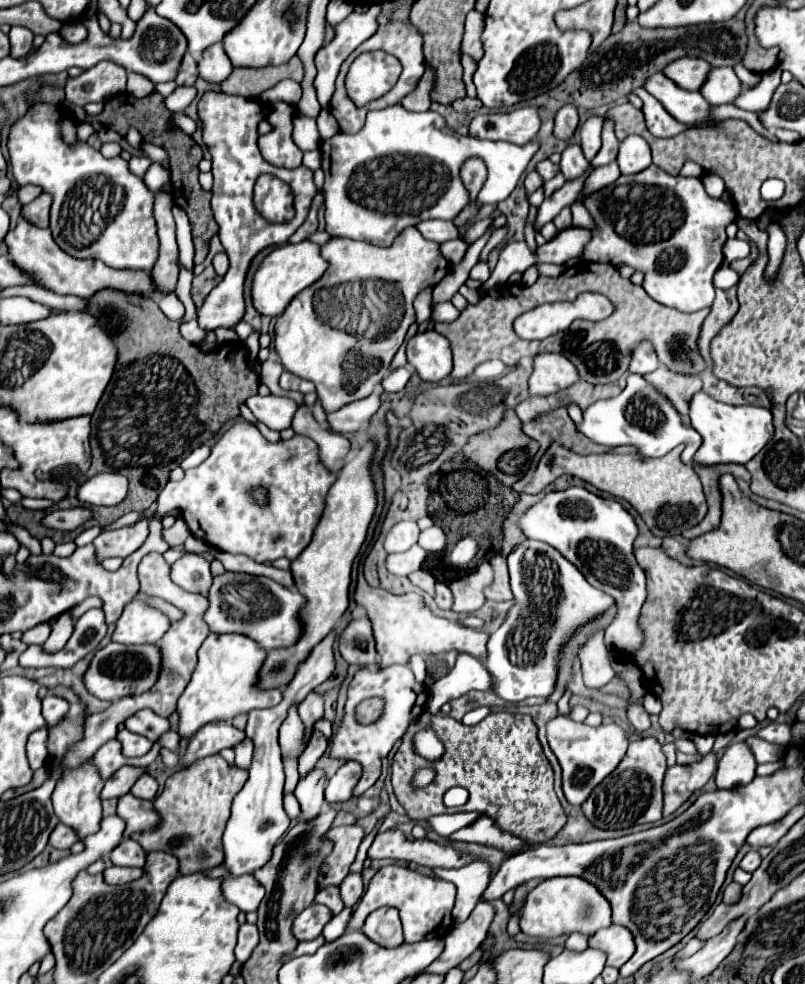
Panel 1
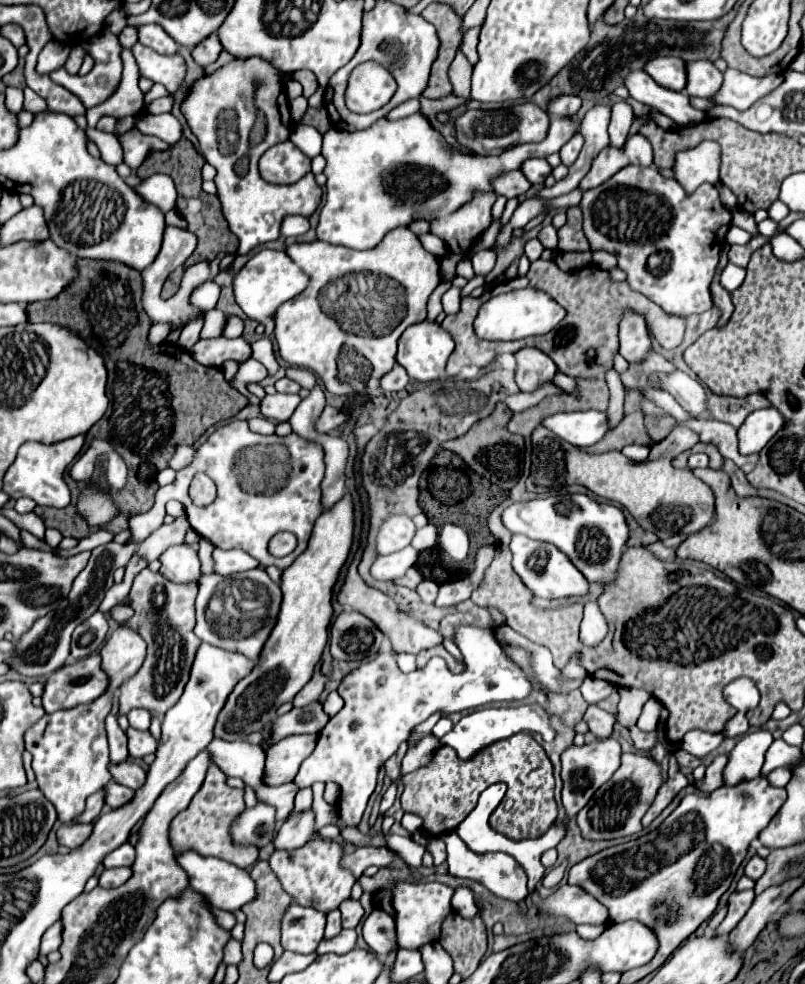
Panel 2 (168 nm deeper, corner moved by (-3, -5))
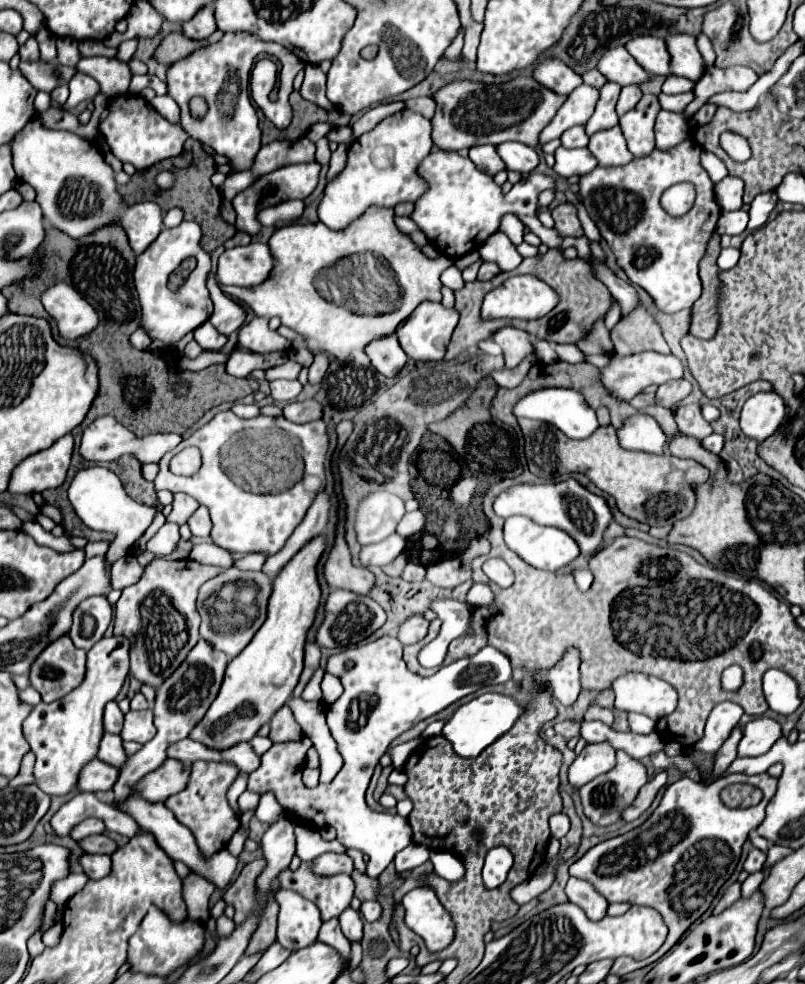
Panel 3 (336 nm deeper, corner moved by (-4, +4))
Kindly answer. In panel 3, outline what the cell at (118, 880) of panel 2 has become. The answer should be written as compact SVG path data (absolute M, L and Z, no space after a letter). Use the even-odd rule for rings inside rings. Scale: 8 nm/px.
M83 854L79 864L83 866L83 872L89 876L89 880L99 880L101 876L109 874L111 858L107 854Z

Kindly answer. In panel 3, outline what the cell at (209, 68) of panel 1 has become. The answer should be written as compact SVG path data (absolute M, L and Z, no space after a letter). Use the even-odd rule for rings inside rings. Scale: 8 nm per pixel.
M205 6L201 8L201 12L197 12L197 16L193 16L193 20L187 20L183 24L183 34L193 40L203 40L209 34L213 34L215 28L217 26L213 18L213 6Z

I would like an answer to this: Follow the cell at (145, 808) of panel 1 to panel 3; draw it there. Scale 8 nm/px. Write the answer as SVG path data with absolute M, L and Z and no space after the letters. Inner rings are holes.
M93 760L81 768L81 776L77 782L77 788L83 792L101 792L111 790L117 780L117 768L109 766L101 760Z

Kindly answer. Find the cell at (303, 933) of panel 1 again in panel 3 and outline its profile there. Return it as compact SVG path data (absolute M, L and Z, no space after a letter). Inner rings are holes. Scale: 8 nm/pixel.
M279 890L275 894L279 904L279 926L277 926L277 942L295 952L317 940L317 932L321 928L321 916L317 906L293 890Z

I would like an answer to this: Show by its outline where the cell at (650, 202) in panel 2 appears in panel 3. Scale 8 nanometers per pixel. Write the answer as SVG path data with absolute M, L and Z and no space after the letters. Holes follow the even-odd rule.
M685 140L669 152L655 148L649 156L635 158L625 166L597 166L593 172L581 176L579 182L583 204L613 250L617 264L631 284L641 286L653 298L657 310L667 314L691 308L701 296L699 260L721 214L715 202L713 182L699 164L699 156L701 146ZM677 182L691 182L697 192L693 208L679 218L669 216L659 202L663 190Z

